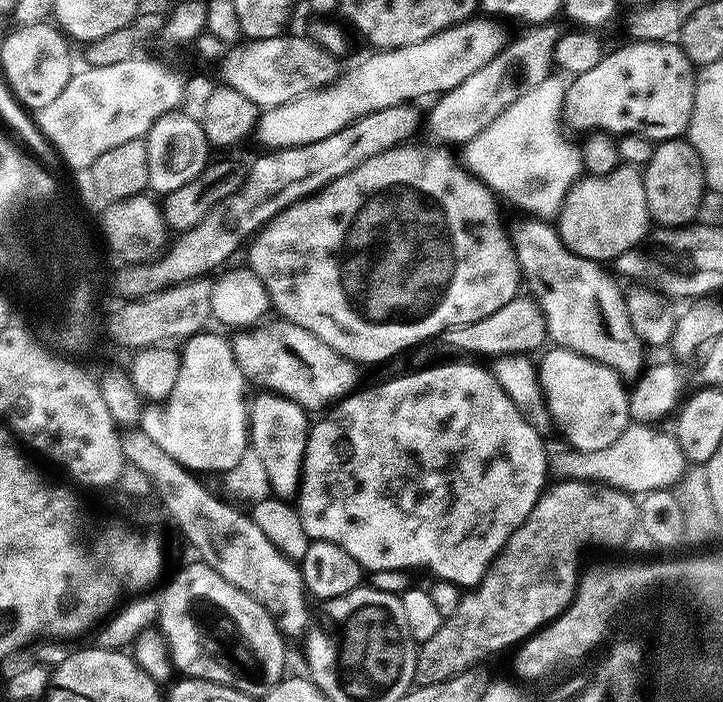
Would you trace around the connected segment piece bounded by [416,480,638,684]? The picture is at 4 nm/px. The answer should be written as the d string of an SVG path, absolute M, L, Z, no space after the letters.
M560 480L540 495L534 510L514 530L514 534L504 543L504 549L492 561L488 572L480 579L475 588L465 591L458 602L458 610L454 614L445 616L444 625L434 634L434 638L423 641L419 645L416 656L417 677L425 683L446 682L450 677L458 675L466 669L479 665L479 660L500 652L503 648L511 649L534 635L539 628L550 623L556 616L566 610L572 601L578 583L576 572L576 556L581 555L581 548L576 544L576 536L580 536L580 528L576 528L576 520L584 520L580 512L601 509L623 509L625 513L635 513L637 501L631 495L613 489L599 482L585 482L582 480Z

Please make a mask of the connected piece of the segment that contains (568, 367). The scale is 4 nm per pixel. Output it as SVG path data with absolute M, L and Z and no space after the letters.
M552 346L548 349L550 349L549 352L541 360L538 360L538 379L555 427L564 431L565 438L572 443L569 445L577 452L602 450L606 446L610 446L610 442L618 439L630 423L628 415L629 393L626 388L624 390L625 381L605 364L599 364L590 358L580 356L568 348Z

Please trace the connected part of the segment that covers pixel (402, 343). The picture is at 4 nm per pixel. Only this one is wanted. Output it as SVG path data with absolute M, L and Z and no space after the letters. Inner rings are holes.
M409 142L404 146L408 152L397 152L395 148L391 148L385 151L388 156L384 153L378 154L354 166L354 170L337 178L340 184L335 184L331 180L317 192L320 200L315 200L312 195L305 196L303 200L298 200L290 207L283 208L277 216L272 218L276 224L269 220L259 232L255 233L254 238L259 240L260 244L253 239L247 245L247 267L251 268L263 282L264 289L268 291L271 307L277 308L283 319L310 330L310 334L326 342L347 360L355 360L360 366L380 364L383 360L388 360L391 356L406 351L411 344L420 344L423 340L430 339L431 336L442 335L447 328L456 330L461 324L470 324L482 318L489 318L490 314L501 310L507 303L516 299L521 291L519 288L522 288L522 269L512 245L509 229L504 229L504 224L500 221L500 212L496 209L498 200L493 191L483 181L473 176L459 159L452 160L447 147L431 148L428 142L424 142L420 144L421 152L412 152L416 146L415 143ZM332 192L344 192L345 204L353 209L351 218L344 223L336 223L328 219L324 219L321 223L320 220L316 220L316 208L332 208Z

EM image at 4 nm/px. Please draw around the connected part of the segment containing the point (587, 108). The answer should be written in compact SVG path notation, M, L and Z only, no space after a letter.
M641 40L639 42L628 42L625 48L616 48L609 51L600 61L594 70L586 70L586 74L573 76L572 84L565 90L563 104L563 119L569 128L588 128L584 130L599 130L609 134L635 134L637 136L647 136L653 142L662 140L674 140L683 137L688 130L688 124L692 120L694 110L694 98L696 97L697 69L690 62L690 58L680 49L676 42L657 42L655 40Z

